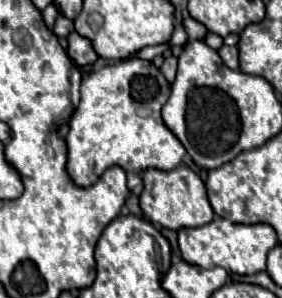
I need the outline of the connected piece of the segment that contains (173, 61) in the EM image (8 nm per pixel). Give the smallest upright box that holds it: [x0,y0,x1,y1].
[160,54,178,84]

